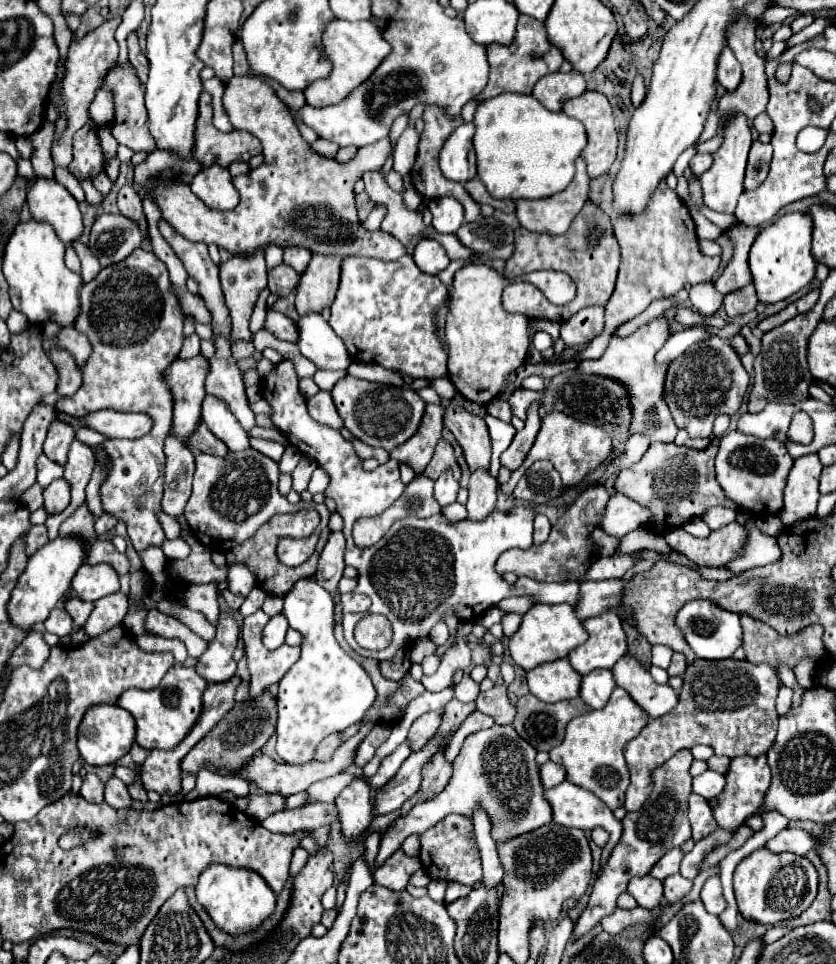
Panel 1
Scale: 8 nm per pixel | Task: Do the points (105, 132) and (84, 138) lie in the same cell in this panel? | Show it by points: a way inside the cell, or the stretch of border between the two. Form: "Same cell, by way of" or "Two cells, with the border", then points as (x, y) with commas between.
Two cells, with the border (98, 128), (97, 134), (101, 141), (102, 152), (106, 160)

